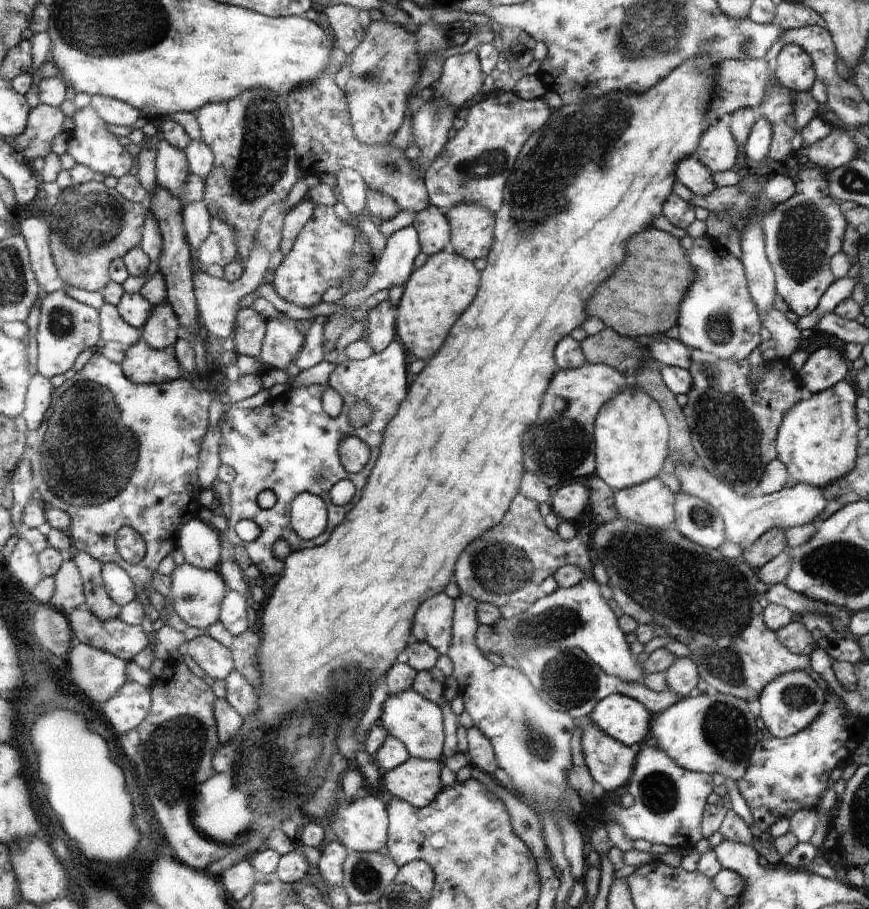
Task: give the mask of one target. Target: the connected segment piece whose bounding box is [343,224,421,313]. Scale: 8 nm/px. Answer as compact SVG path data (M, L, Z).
M413 224L392 233L385 240L385 247L378 254L374 272L370 274L365 287L351 290L343 296L345 310L350 313L368 296L380 290L390 290L394 285L402 285L414 270L414 259L420 252L419 236Z

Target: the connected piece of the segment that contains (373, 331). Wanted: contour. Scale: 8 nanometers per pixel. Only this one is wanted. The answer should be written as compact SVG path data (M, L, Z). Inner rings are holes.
M382 301L374 305L368 312L368 328L365 337L372 345L373 352L382 352L392 344L397 334L396 306Z

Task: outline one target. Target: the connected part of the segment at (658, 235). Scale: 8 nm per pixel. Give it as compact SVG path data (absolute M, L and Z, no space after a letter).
M647 226L640 231L640 234L634 234L634 238L626 244L626 262L622 262L622 266L618 266L618 270L610 278L606 278L606 282L598 290L594 290L594 296L590 296L590 312L588 314L599 318L607 327L611 327L619 335L628 337L630 340L637 336L665 333L675 326L681 300L694 278L693 268L684 254L680 241L679 238L655 229L653 226Z

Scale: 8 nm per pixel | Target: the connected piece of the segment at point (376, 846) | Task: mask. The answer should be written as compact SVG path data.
M362 792L359 798L345 802L327 823L349 851L372 852L380 851L389 840L388 817L378 798Z

